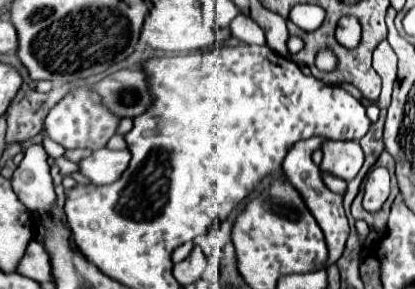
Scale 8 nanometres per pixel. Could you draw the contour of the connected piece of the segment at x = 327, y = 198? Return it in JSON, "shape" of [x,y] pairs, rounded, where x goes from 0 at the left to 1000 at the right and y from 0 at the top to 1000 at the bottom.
{"shape":[[[749,474],[749,481],[735,481],[735,488],[716,495],[696,522],[696,543],[687,543],[682,585],[687,585],[692,619],[701,626],[701,640],[711,640],[711,654],[725,668],[735,709],[745,716],[749,744],[759,751],[764,779],[773,785],[773,799],[783,813],[783,841],[788,841],[788,862],[793,862],[793,910],[807,910],[827,875],[827,855],[831,855],[831,834],[836,834],[836,813],[841,813],[841,779],[836,779],[836,751],[831,751],[831,730],[827,730],[827,682],[802,668],[778,633],[778,612],[773,612],[769,585],[749,557],[749,529],[759,516],[769,516],[769,502],[778,502],[778,488],[783,488],[778,474]]]}

